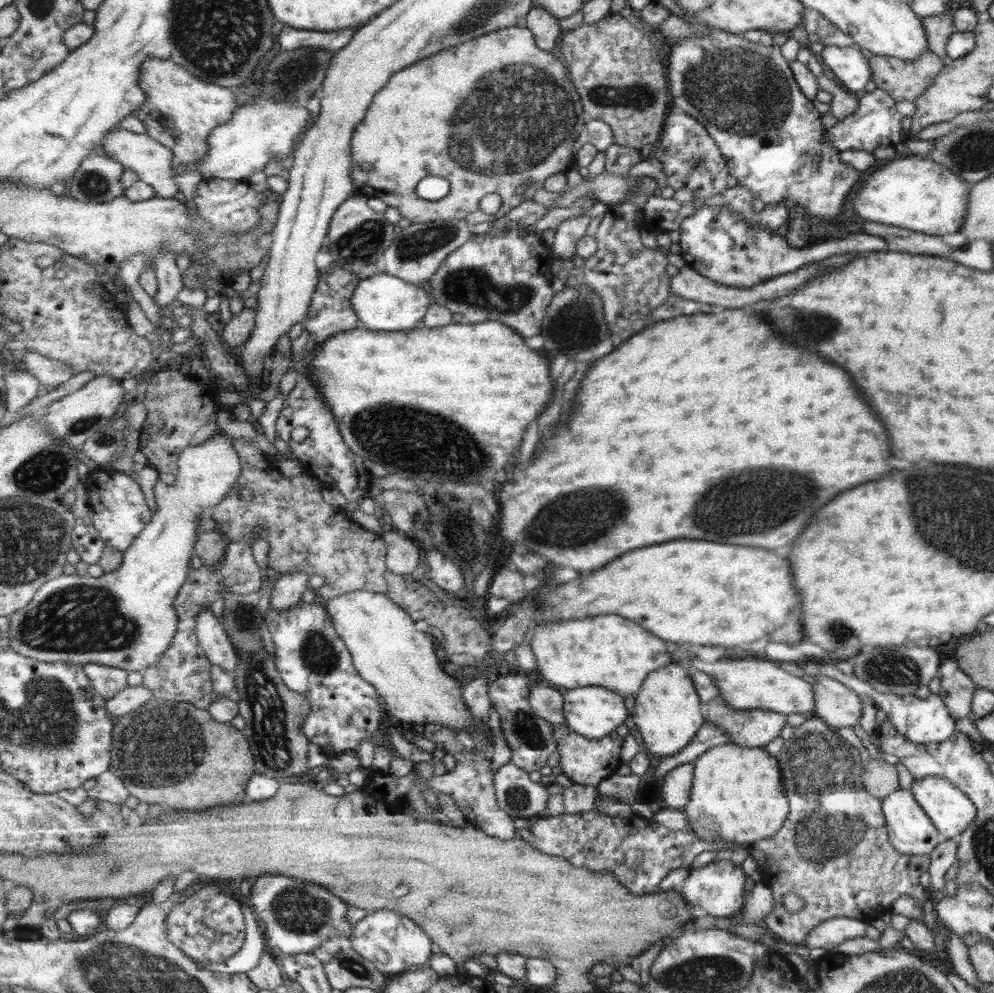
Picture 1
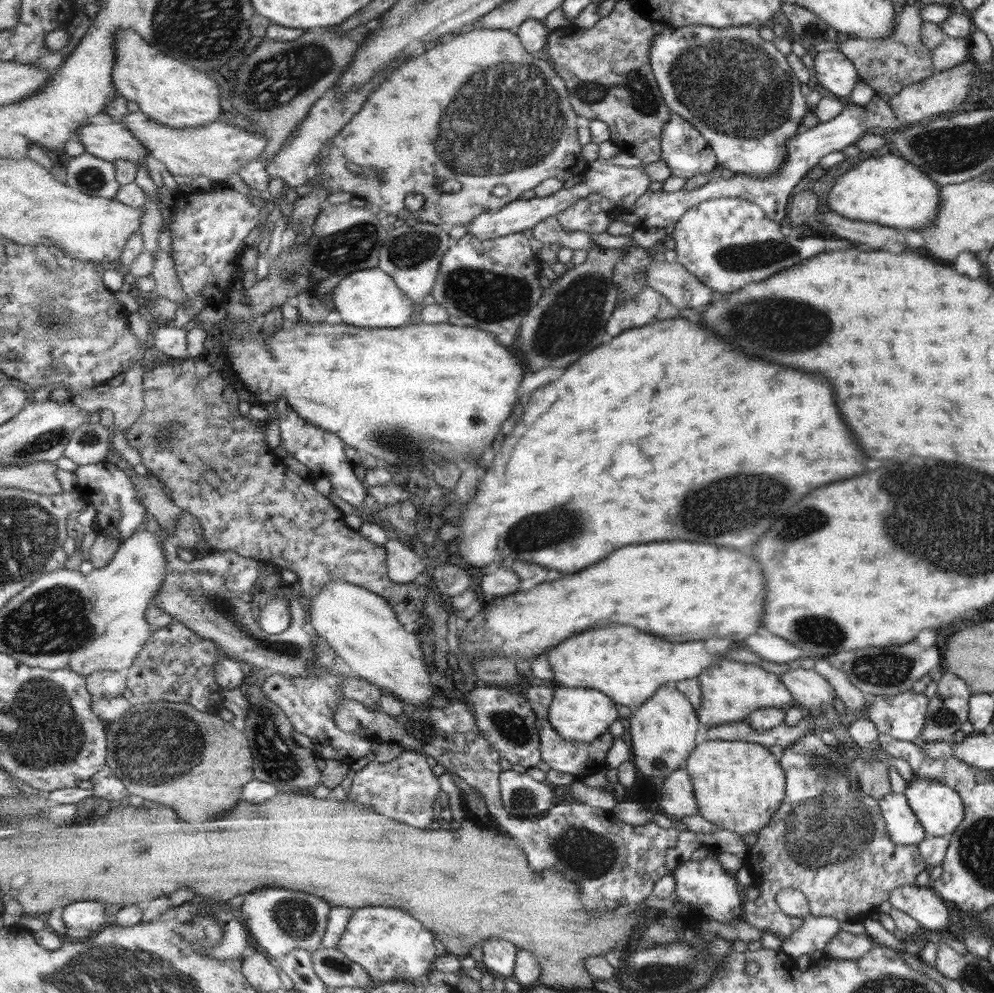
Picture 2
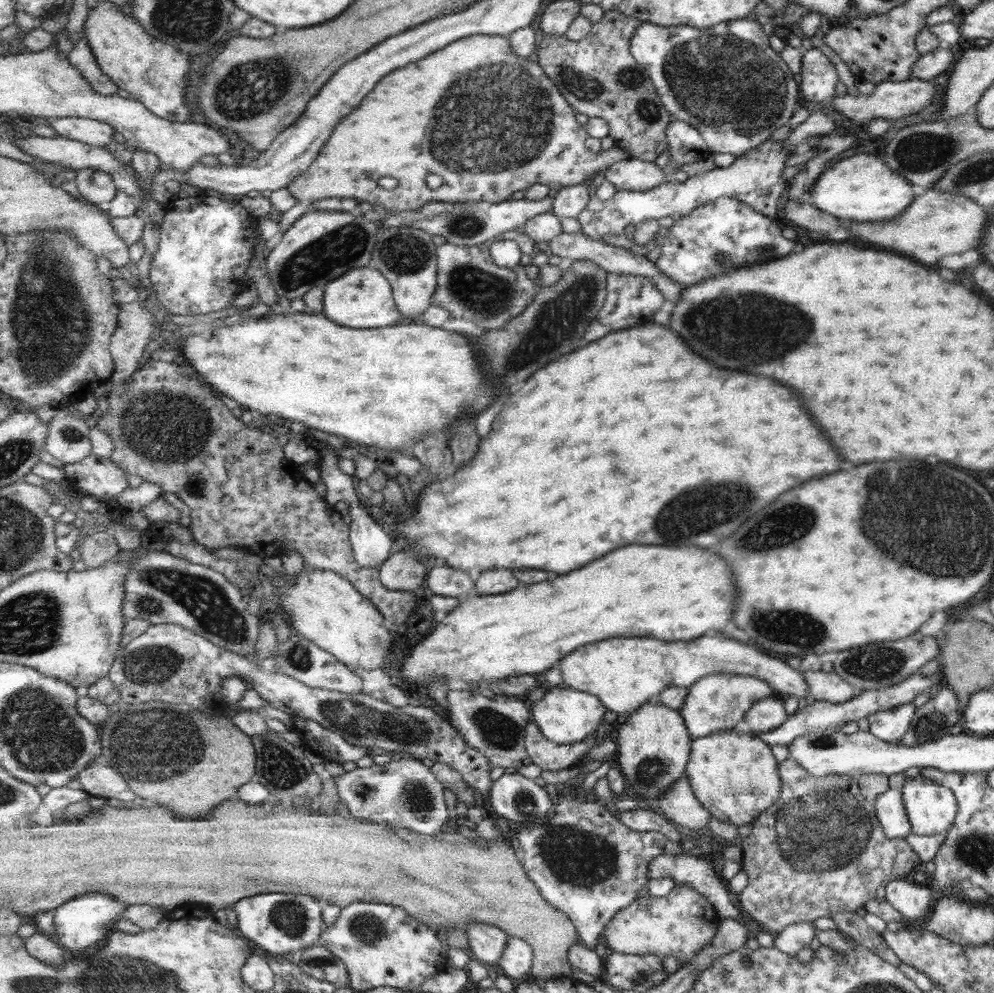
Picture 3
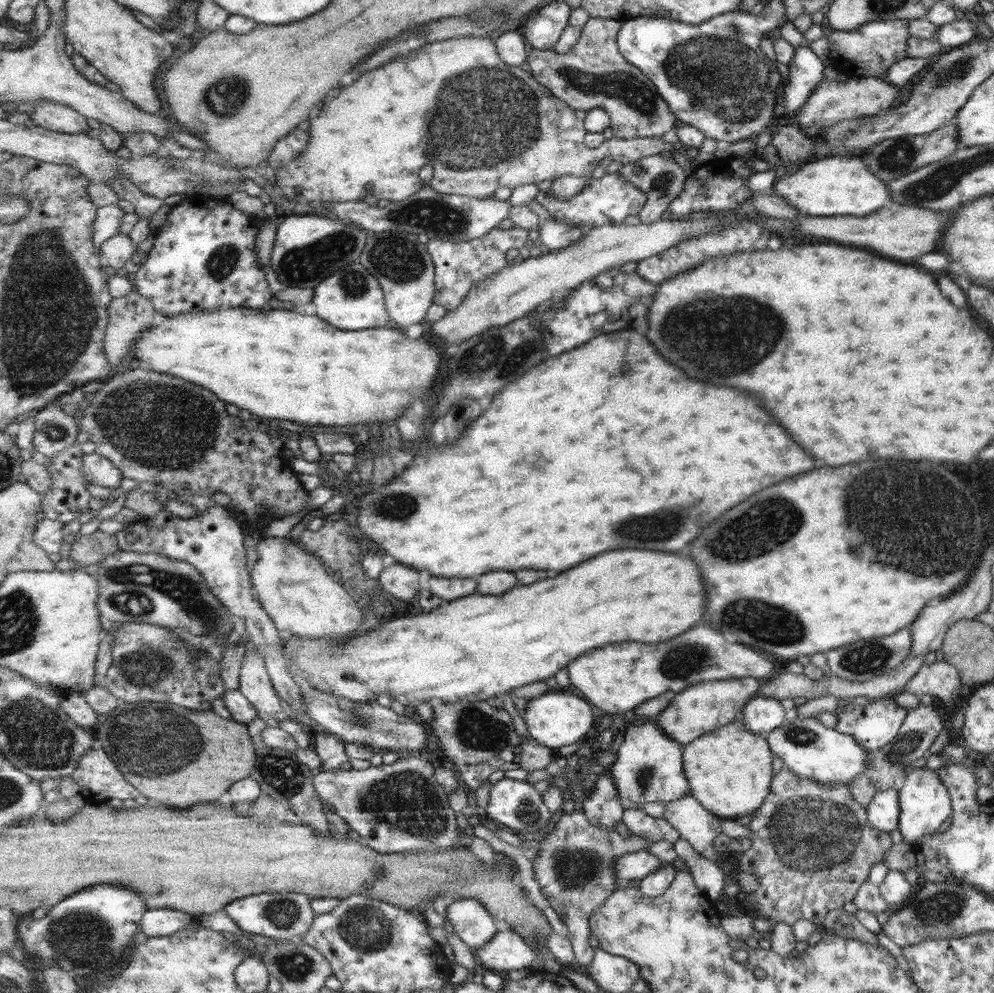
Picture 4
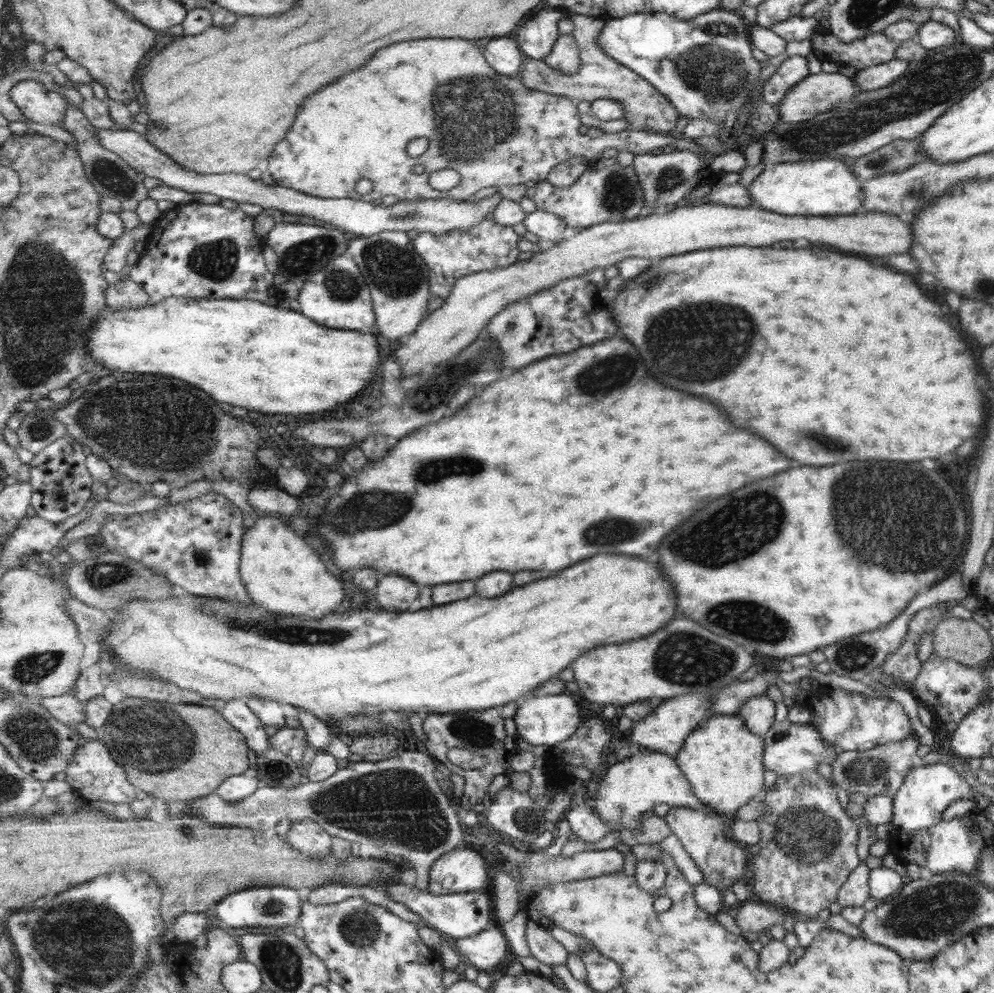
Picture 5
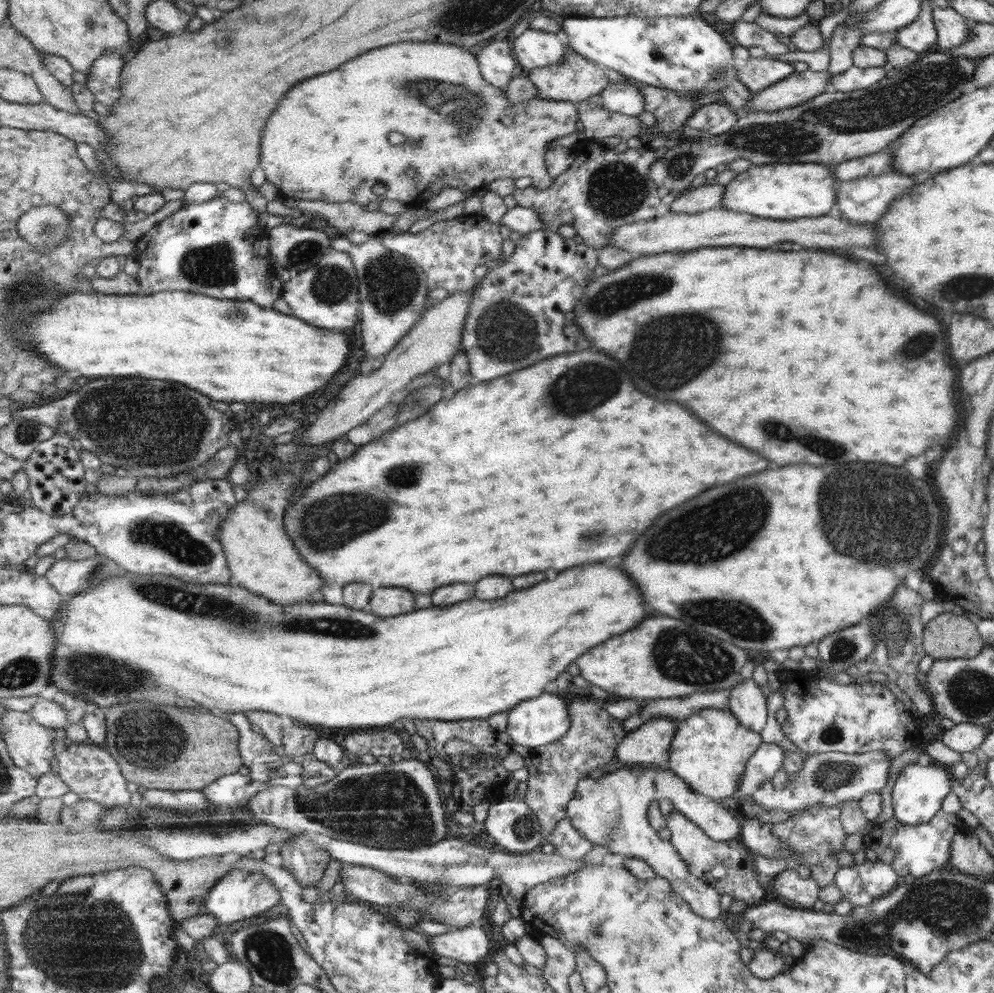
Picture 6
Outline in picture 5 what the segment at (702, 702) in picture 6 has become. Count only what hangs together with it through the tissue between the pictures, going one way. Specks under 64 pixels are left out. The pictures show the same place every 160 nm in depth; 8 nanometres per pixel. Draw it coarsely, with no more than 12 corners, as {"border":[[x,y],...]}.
{"border":[[773,671],[732,681],[713,700],[717,715],[736,715],[753,696],[775,685]]}

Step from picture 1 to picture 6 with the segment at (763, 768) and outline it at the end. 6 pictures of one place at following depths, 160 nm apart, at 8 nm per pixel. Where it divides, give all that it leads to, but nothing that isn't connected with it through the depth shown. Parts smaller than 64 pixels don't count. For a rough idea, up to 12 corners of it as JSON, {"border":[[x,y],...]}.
{"border":[[727,710],[679,721],[669,769],[721,802],[761,745]]}

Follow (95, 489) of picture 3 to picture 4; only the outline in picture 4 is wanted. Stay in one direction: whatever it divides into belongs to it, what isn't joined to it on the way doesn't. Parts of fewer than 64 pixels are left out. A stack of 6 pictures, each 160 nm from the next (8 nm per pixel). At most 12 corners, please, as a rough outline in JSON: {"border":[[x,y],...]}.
{"border":[[96,452],[84,456],[90,484],[120,488],[124,474]]}

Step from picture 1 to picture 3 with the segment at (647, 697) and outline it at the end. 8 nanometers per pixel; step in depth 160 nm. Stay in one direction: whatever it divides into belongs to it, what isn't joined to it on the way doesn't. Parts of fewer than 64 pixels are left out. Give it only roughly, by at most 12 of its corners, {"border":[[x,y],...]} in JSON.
{"border":[[655,700],[618,730],[630,794],[660,799],[686,776],[685,717]]}

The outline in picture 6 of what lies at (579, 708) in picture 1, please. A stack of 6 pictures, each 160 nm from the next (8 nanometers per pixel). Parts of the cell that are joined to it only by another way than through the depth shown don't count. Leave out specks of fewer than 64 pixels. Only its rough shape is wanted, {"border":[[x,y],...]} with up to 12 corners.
{"border":[[558,694],[521,702],[508,712],[513,744],[536,748],[571,730]]}

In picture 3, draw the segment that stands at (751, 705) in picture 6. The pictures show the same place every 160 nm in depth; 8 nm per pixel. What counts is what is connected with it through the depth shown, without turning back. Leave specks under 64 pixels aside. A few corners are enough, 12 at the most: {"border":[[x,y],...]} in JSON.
{"border":[[772,696],[749,708],[742,727],[750,734],[769,733],[786,718]]}

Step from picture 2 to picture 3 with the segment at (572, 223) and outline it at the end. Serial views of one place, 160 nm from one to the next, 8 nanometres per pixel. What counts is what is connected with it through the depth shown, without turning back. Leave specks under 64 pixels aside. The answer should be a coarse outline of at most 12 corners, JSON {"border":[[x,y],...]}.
{"border":[[583,184],[560,188],[552,212],[578,221],[591,197]]}

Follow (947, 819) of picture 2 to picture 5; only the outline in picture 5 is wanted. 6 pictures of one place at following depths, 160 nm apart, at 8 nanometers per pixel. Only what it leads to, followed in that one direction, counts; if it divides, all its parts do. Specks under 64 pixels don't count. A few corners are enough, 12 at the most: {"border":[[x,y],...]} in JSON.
{"border":[[949,766],[909,769],[892,796],[893,832],[913,836],[941,822],[975,789]]}

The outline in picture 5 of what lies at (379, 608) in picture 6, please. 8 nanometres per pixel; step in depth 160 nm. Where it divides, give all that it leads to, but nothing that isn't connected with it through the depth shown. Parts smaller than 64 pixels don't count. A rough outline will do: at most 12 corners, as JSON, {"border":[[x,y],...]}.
{"border":[[380,577],[376,605],[407,610],[421,588],[409,578]]}

